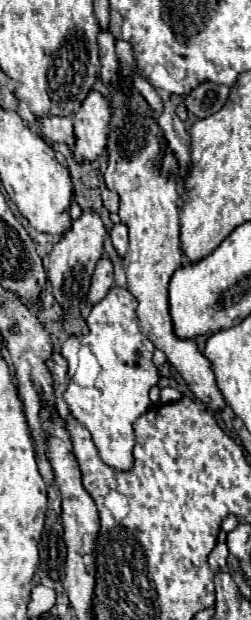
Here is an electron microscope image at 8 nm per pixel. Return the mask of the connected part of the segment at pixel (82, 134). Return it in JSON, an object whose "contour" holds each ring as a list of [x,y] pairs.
{"contour":[[[91,91],[83,101],[81,109],[75,113],[73,123],[77,143],[71,151],[79,163],[93,161],[105,151],[111,113],[113,109],[109,109],[107,97],[99,91]]]}

